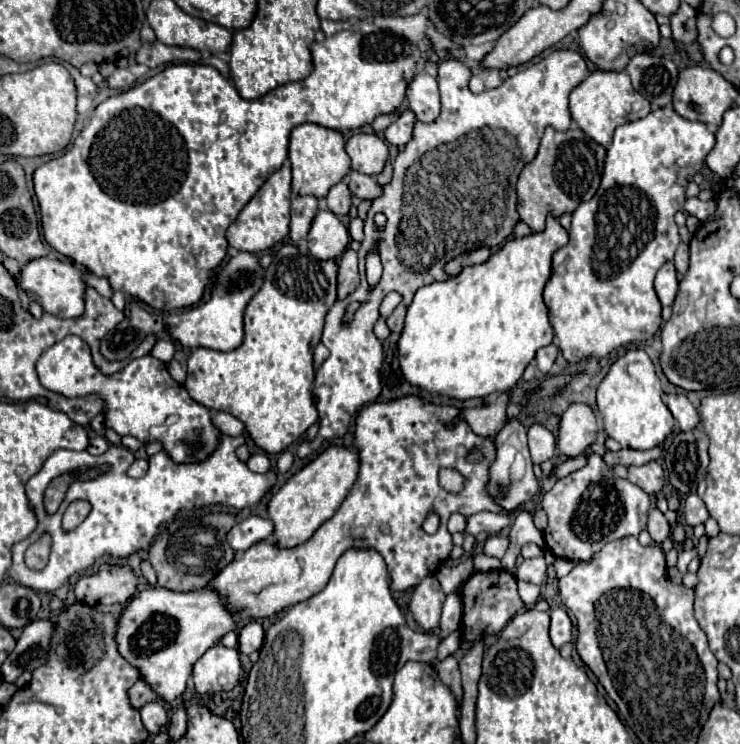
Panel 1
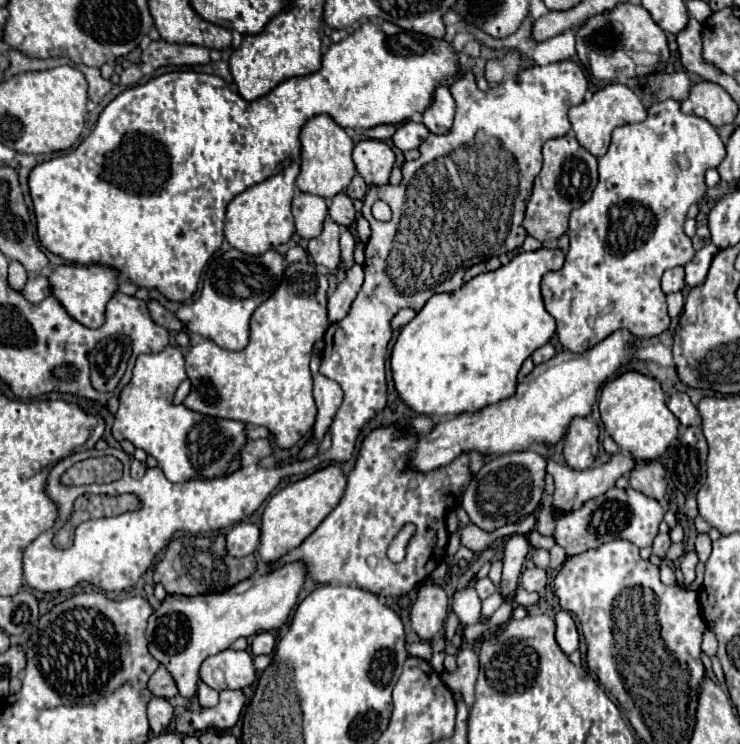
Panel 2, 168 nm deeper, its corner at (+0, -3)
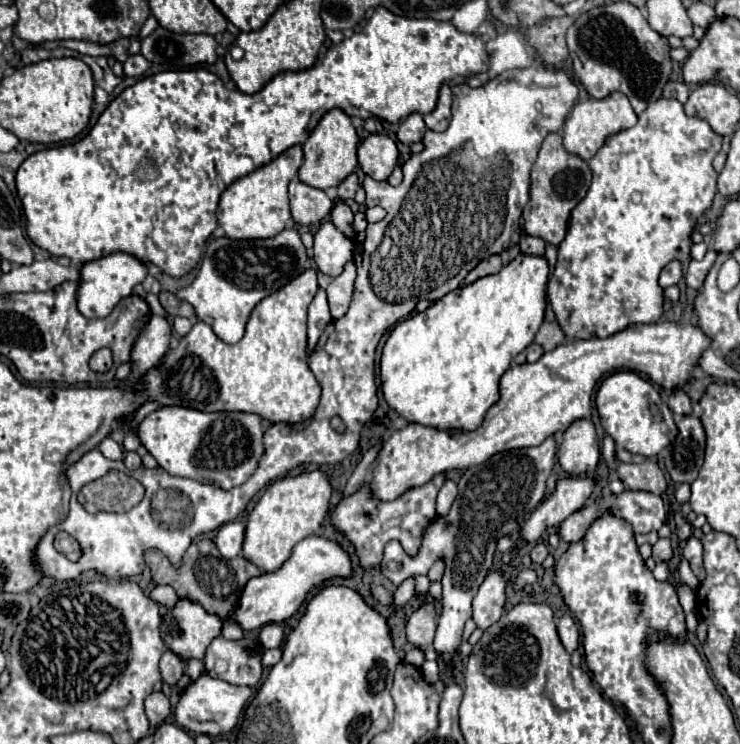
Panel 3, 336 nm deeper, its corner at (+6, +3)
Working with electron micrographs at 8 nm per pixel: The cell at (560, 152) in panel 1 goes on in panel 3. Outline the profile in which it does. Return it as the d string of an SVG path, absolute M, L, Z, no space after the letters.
M550 133L542 149L538 153L538 159L532 167L532 185L530 185L530 203L524 207L522 219L524 219L524 231L534 237L542 237L546 243L558 245L566 235L566 225L570 211L584 199L588 187L590 187L592 171L590 165L564 149L562 135Z

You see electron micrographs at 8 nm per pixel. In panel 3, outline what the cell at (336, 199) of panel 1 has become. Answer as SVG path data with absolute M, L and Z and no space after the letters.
M336 199L334 201L334 207L330 211L330 219L332 223L346 235L346 237L352 237L352 211L346 203L342 203L342 199Z

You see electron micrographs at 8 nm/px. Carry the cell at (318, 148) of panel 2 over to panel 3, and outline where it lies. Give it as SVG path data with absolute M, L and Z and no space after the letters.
M330 109L310 131L306 143L302 145L304 163L298 171L300 181L304 181L310 187L318 187L322 191L330 187L338 187L338 183L342 183L342 179L346 179L358 165L356 147L358 147L358 135L352 127L350 117L342 109Z

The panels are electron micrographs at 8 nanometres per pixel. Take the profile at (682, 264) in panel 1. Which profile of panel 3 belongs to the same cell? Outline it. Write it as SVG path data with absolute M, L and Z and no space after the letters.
M708 249L706 255L704 255L704 259L700 259L700 261L692 259L692 261L690 261L690 265L688 265L688 269L686 269L686 275L684 275L686 285L688 285L690 289L696 289L696 291L698 291L698 289L702 287L704 277L706 277L706 273L710 271L710 267L712 267L716 255L718 255L718 253L716 253L714 249Z

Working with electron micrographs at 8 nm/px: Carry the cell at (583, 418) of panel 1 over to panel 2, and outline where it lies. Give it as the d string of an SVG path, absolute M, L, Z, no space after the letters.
M576 417L564 439L564 459L568 467L576 471L584 471L592 467L598 451L598 435L600 429L588 417Z

